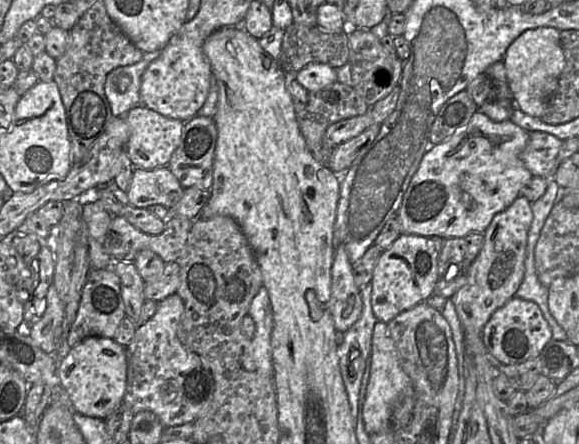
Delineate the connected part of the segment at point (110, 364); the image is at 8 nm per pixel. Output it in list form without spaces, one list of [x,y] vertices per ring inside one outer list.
[[[91,336],[73,346],[59,361],[57,375],[74,412],[106,419],[123,402],[127,384],[125,347],[113,338]]]

